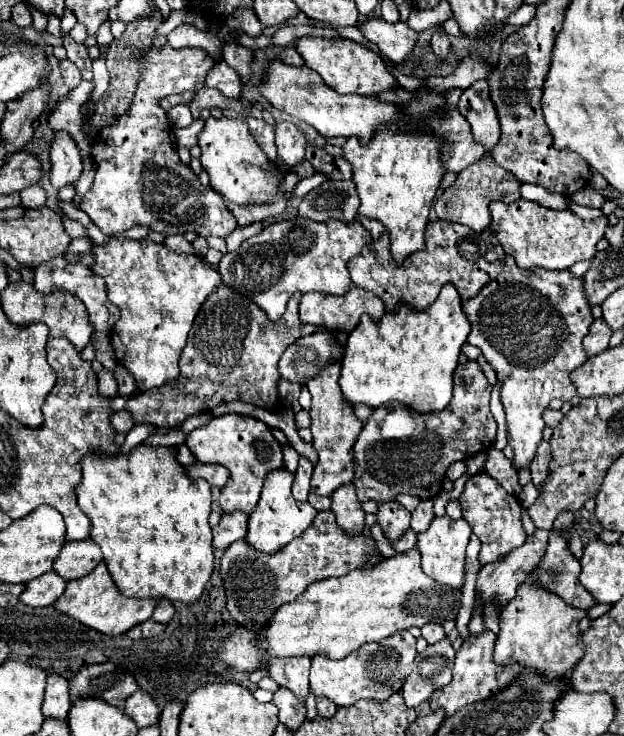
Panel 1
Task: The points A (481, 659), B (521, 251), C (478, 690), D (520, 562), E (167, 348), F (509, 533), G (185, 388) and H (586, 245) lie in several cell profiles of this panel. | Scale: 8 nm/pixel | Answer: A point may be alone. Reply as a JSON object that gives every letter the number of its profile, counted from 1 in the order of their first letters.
{"A":1,"B":2,"C":1,"D":3,"E":4,"F":5,"G":6,"H":2}

